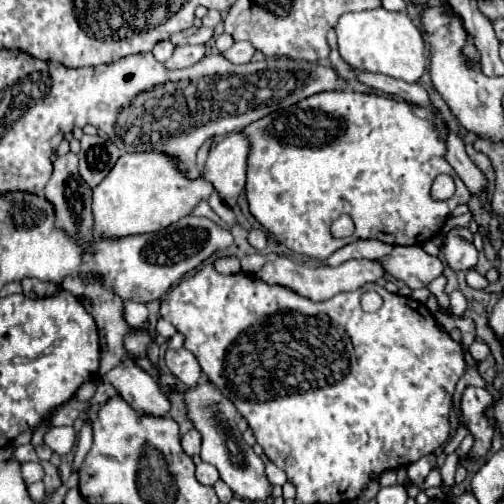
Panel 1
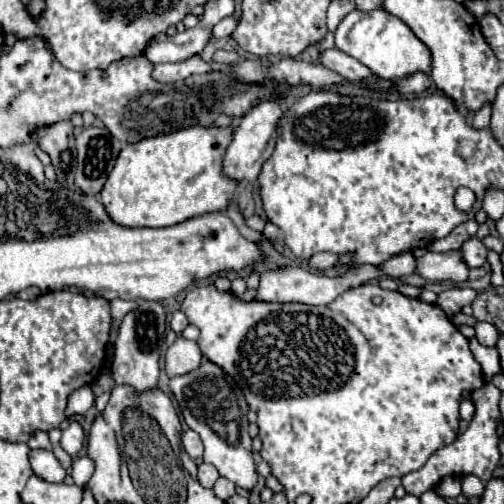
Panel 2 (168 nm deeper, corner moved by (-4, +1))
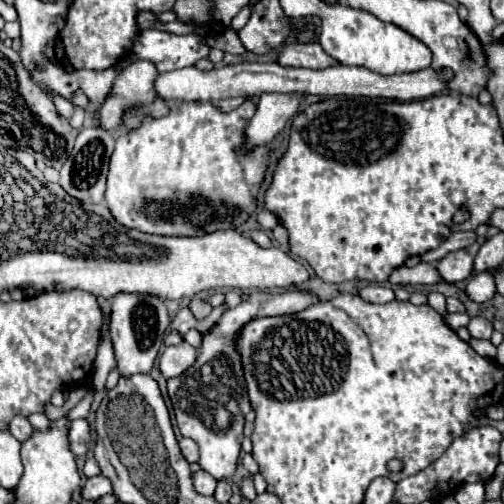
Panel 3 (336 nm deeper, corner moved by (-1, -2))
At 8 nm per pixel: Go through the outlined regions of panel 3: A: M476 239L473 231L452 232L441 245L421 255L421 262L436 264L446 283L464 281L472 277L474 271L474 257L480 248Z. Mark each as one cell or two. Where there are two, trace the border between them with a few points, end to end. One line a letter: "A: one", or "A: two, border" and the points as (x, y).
A: two, border (475, 242), (449, 252), (435, 263)

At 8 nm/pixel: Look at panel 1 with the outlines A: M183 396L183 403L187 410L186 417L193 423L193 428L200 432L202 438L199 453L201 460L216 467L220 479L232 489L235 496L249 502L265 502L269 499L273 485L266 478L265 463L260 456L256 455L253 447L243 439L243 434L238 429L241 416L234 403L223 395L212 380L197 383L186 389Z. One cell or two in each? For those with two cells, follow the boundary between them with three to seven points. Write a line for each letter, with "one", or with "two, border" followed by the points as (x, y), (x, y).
A: one

